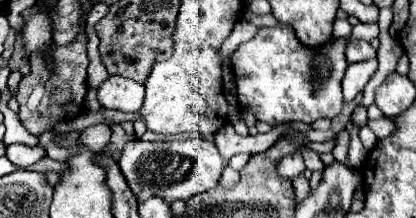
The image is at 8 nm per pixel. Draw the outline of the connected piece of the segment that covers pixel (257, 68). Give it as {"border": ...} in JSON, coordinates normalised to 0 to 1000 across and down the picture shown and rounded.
{"border":[[[663,110],[663,119],[630,119],[620,128],[615,165],[587,202],[572,211],[572,229],[558,248],[558,339],[567,367],[567,431],[572,431],[572,477],[582,505],[596,505],[615,532],[615,550],[659,578],[692,569],[692,560],[736,560],[750,569],[764,541],[803,541],[822,505],[822,413],[817,376],[822,349],[837,312],[827,220],[837,183],[880,183],[889,193],[894,174],[909,165],[909,110],[856,110],[832,174],[798,174],[788,202],[745,220],[731,211],[712,165],[702,119],[692,110]]]}

